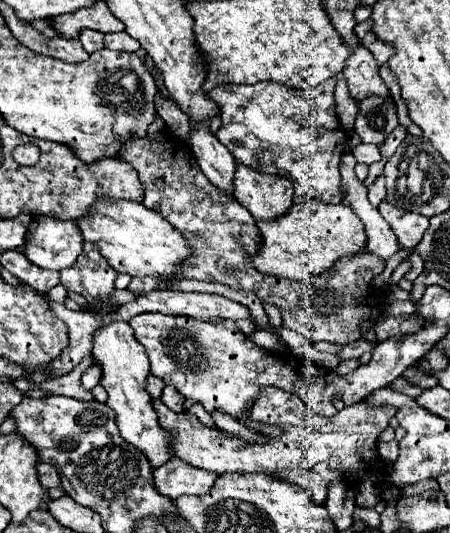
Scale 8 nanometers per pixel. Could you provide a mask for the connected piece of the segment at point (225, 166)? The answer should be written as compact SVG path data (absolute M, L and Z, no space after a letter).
M191 120L189 146L203 174L221 190L233 192L233 174L237 162L231 152L219 140L215 140L209 124L209 120Z

